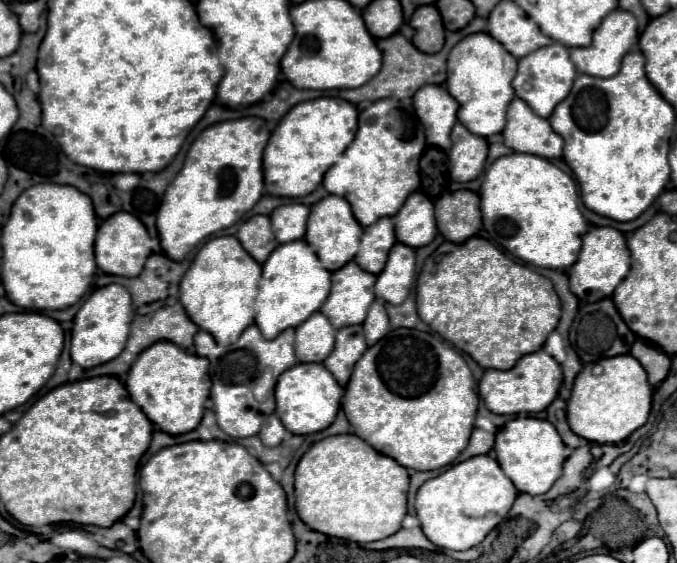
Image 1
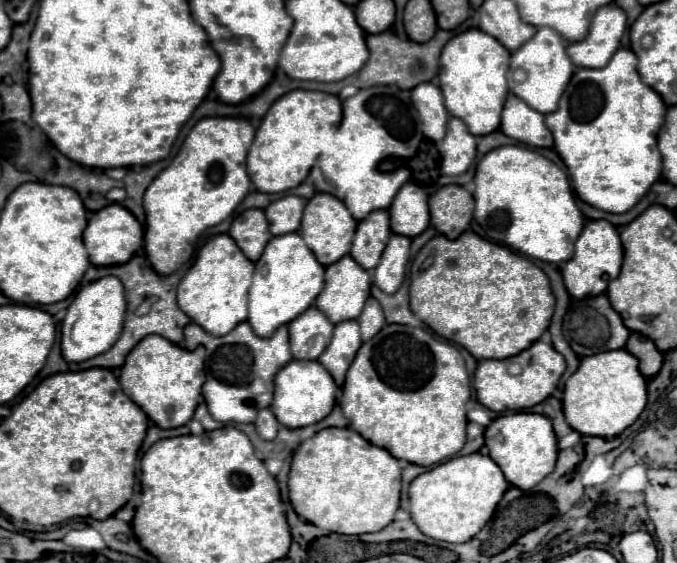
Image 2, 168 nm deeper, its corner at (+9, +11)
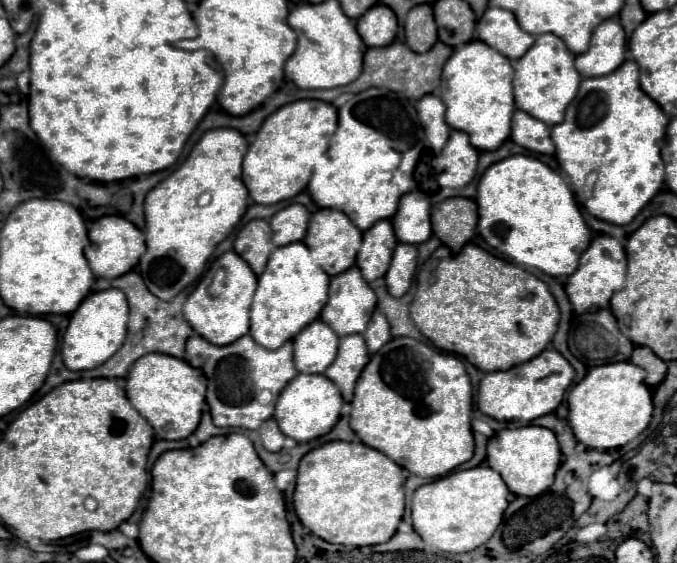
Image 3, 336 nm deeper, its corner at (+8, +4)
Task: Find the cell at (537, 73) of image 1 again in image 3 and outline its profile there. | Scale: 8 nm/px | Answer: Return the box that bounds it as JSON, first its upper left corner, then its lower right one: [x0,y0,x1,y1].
[514,33,582,127]

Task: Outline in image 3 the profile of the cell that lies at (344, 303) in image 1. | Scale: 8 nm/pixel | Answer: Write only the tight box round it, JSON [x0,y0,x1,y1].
[320,267,376,337]

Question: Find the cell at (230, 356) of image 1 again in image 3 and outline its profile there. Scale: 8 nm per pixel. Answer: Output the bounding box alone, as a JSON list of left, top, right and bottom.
[186,335,298,429]

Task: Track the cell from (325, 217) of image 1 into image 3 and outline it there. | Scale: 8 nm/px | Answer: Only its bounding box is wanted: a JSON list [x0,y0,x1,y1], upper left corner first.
[304,209,362,275]

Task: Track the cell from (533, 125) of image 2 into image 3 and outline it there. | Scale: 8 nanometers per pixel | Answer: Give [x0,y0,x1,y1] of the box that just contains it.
[510,111,554,155]

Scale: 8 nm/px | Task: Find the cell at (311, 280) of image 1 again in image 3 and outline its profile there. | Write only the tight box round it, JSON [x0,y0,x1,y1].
[250,243,330,349]

